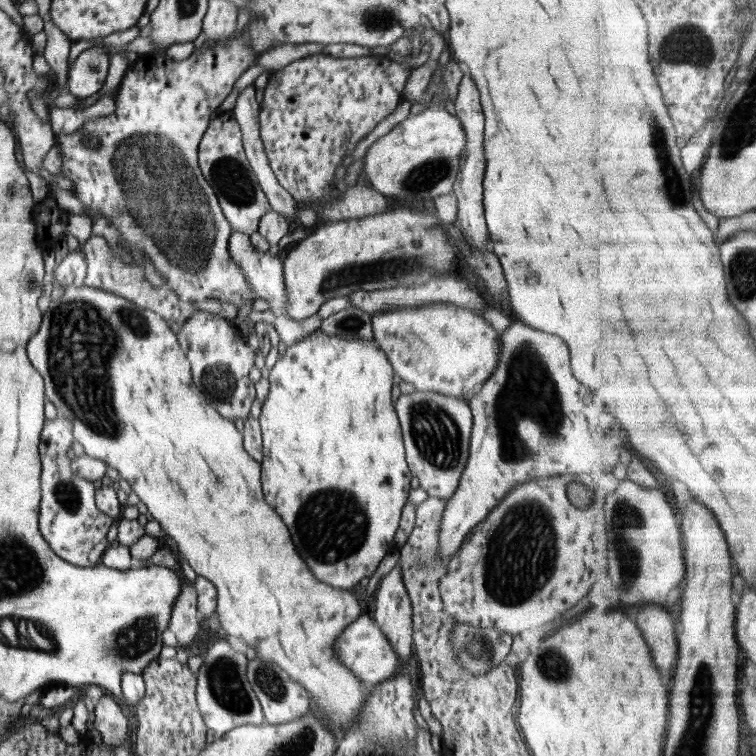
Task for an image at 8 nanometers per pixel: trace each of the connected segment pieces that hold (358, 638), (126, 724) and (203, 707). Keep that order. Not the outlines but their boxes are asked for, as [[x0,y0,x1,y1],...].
[[334,616,402,689],[94,693,132,745],[196,639,264,736]]

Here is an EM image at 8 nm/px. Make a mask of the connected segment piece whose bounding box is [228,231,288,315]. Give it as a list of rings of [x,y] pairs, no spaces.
[[[233,231],[228,239],[228,252],[236,266],[244,272],[250,290],[257,298],[264,298],[274,315],[286,315],[288,305],[282,260],[271,256],[269,252],[252,247],[251,239],[246,233]]]

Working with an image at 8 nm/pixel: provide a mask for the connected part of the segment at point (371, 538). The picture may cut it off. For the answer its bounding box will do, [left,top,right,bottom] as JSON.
[259,330,413,591]

